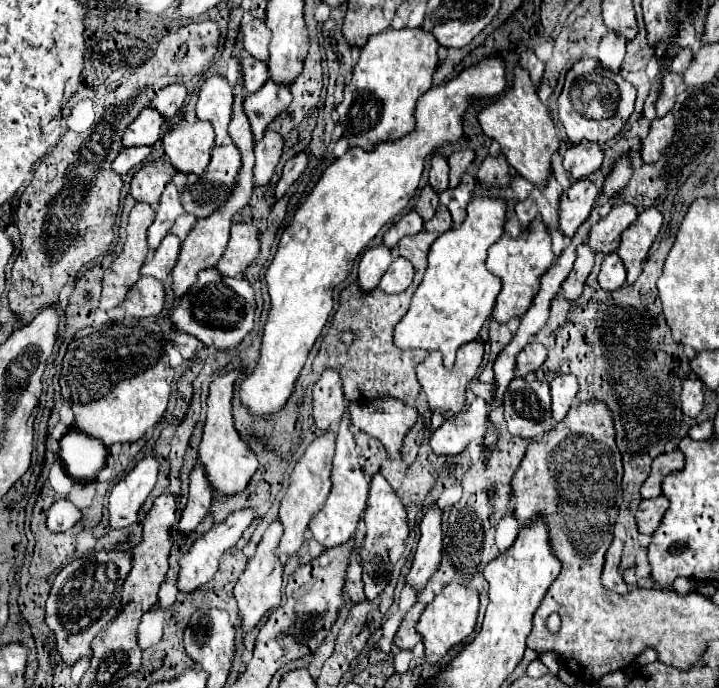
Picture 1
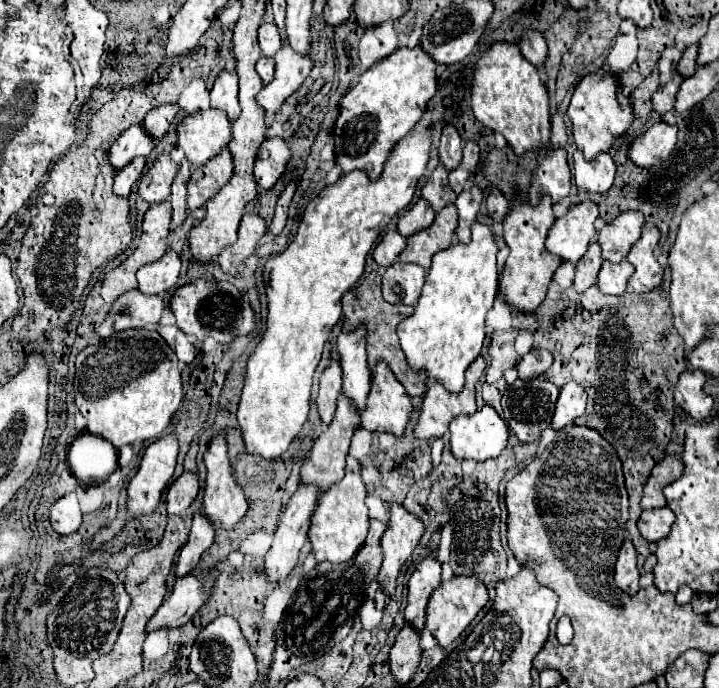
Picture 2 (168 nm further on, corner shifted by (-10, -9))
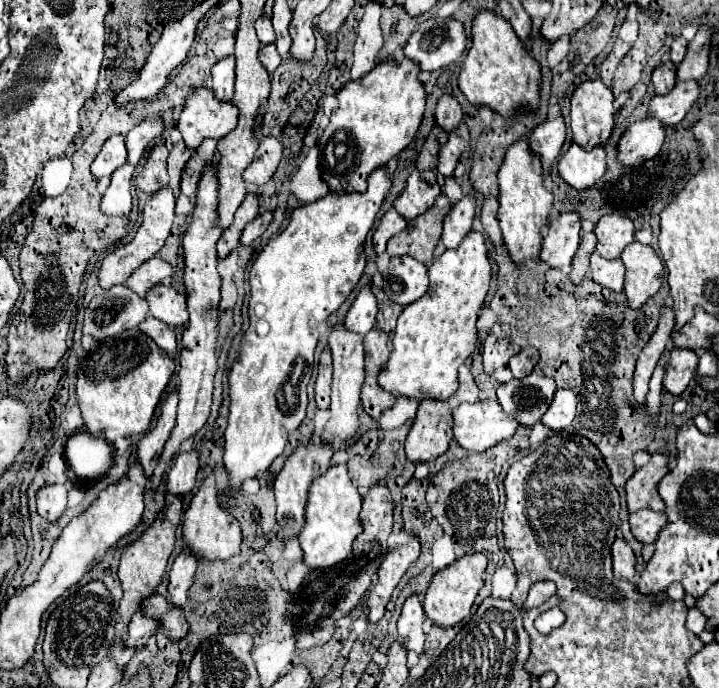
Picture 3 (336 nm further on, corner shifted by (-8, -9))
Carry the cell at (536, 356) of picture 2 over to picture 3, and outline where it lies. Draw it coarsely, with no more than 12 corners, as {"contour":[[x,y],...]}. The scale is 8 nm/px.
{"contour":[[528,346],[510,358],[514,378],[524,378],[538,364],[538,350]]}

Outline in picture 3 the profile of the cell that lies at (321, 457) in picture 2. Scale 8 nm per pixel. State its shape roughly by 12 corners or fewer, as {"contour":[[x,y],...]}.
{"contour":[[344,322],[330,330],[330,420],[322,442],[358,430],[364,340]]}

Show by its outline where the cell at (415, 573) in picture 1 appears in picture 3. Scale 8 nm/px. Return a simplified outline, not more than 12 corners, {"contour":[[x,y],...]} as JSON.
{"contour":[[418,594],[402,606],[398,634],[408,652],[422,654],[426,640]]}

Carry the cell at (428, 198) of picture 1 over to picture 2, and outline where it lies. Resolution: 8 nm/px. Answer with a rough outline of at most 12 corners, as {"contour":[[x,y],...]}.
{"contour":[[442,166],[422,188],[422,198],[440,212],[456,202]]}

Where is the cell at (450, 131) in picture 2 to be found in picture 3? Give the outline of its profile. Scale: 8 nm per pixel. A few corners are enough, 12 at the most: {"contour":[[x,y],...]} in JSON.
{"contour":[[452,94],[436,104],[436,122],[450,132],[462,120],[462,110]]}

